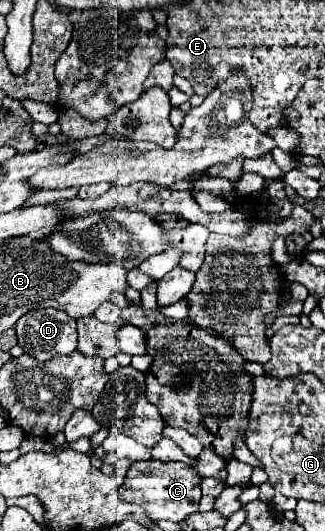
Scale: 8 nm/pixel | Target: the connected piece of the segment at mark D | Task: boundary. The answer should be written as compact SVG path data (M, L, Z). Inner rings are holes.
M38 309L20 317L16 323L18 345L38 359L46 361L60 353L76 351L76 321L60 309Z

